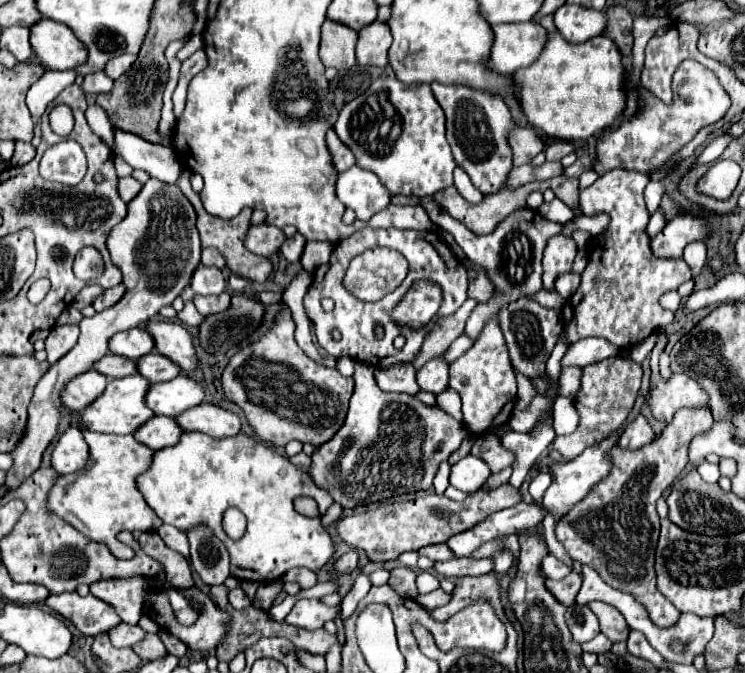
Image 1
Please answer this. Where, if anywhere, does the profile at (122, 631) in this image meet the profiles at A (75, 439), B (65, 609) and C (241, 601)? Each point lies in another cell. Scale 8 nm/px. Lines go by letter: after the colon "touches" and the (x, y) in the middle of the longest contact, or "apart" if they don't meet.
A: apart
B: touches (114, 626)
C: apart

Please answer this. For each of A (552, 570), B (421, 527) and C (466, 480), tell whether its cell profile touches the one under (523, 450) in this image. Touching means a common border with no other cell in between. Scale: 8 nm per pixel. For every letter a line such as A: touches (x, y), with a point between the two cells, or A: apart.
A: apart
B: touches (513, 485)
C: apart

